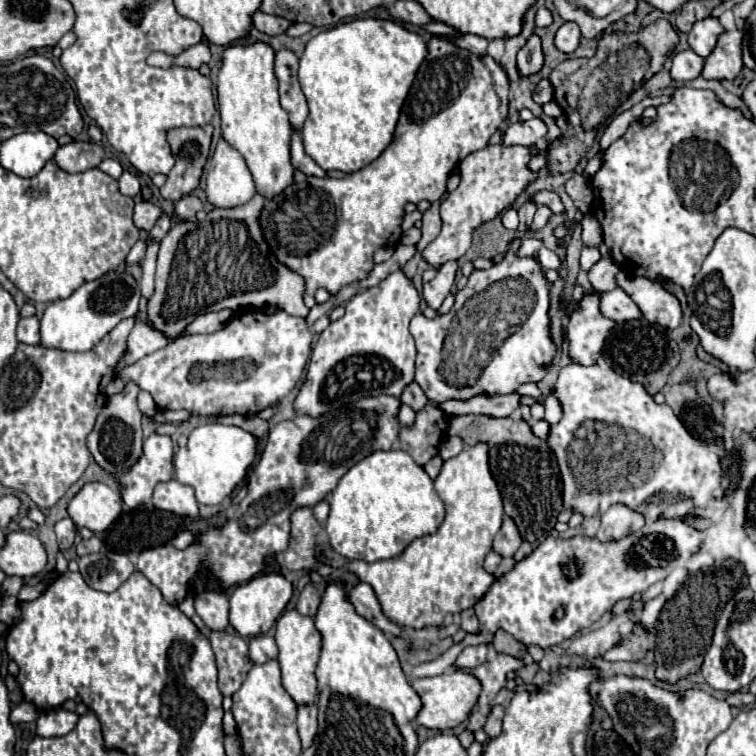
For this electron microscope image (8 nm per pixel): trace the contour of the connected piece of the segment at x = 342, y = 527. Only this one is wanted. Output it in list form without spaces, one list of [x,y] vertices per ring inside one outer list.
[[[401,449],[375,451],[353,465],[327,501],[331,513],[325,529],[333,551],[367,563],[399,557],[411,541],[435,533],[445,519],[445,505],[435,493],[431,477]]]

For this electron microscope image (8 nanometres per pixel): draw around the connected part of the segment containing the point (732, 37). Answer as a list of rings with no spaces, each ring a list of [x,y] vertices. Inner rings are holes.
[[[739,29],[725,31],[719,37],[717,47],[709,55],[709,59],[705,59],[705,67],[703,67],[705,79],[723,81],[723,79],[735,79],[741,73],[743,69],[741,39],[743,39],[743,33]]]

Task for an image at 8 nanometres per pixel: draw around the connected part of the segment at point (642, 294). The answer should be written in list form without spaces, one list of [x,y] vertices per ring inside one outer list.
[[[623,271],[617,275],[617,285],[625,287],[631,299],[637,303],[643,319],[657,323],[665,329],[675,329],[681,323],[681,305],[667,293],[657,281],[645,277],[629,277]]]

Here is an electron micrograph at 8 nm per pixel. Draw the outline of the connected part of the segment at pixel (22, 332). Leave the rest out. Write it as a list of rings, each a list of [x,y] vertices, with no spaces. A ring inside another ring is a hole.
[[[21,317],[17,325],[17,341],[25,345],[37,345],[37,323],[39,319],[33,317]]]

